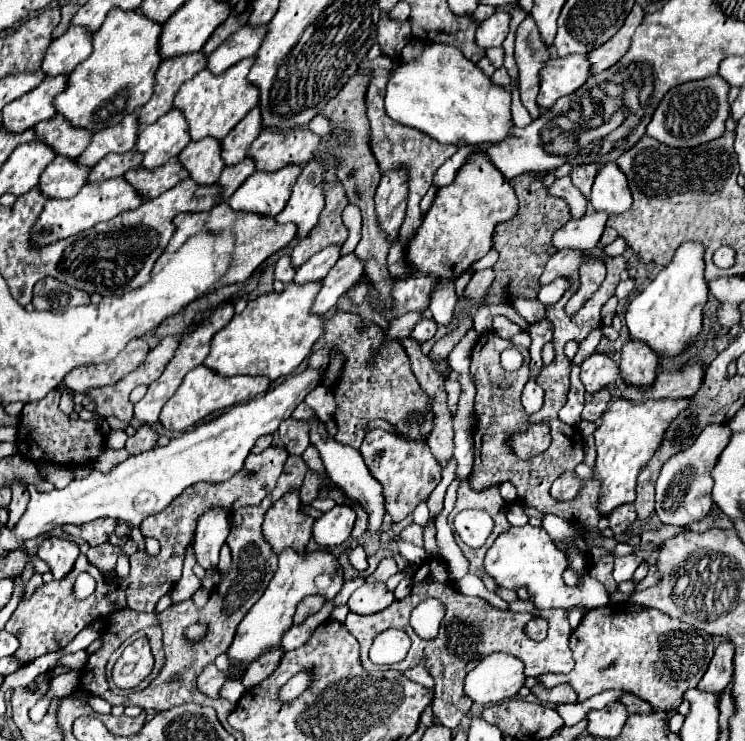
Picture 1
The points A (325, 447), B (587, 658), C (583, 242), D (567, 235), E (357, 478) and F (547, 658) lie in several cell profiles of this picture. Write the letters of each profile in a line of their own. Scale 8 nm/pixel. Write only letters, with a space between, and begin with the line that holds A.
A E
B
C D
F

